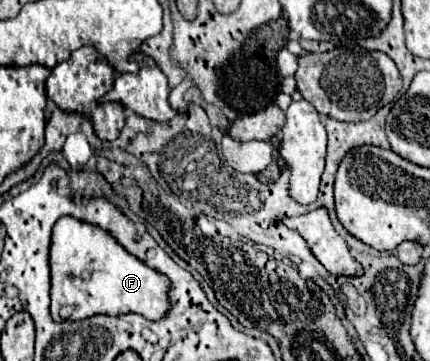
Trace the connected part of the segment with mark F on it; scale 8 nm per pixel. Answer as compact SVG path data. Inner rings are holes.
M61 217L53 225L49 267L53 321L81 321L97 313L139 313L147 319L157 319L169 311L169 281L165 281L161 273L149 269L145 263L129 255L109 233L85 221Z

